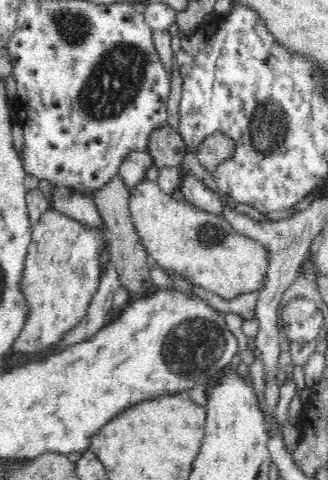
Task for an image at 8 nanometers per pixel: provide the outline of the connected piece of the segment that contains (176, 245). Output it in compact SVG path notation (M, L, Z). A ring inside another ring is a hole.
M146 177L131 190L129 209L147 255L164 273L176 273L225 300L265 287L270 265L268 248L256 238L238 233L224 215L201 210L185 199L176 201L162 192L157 181Z

